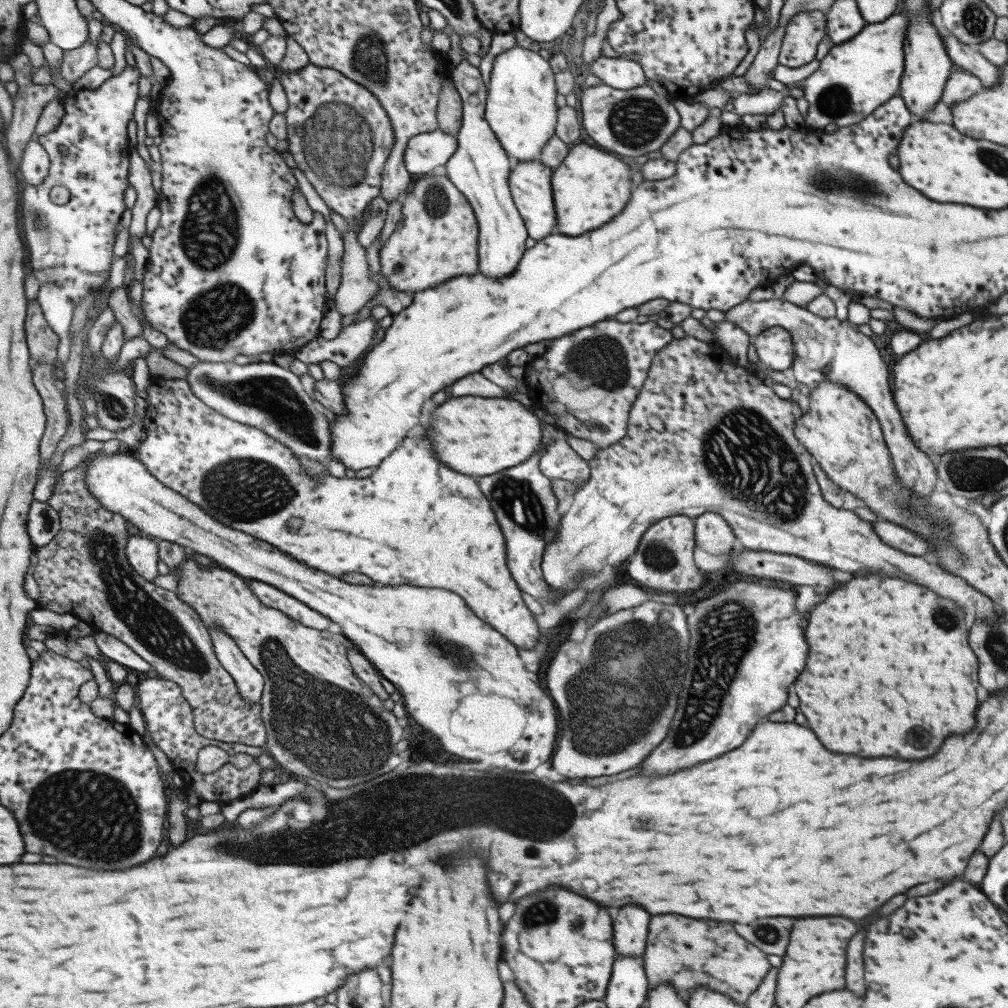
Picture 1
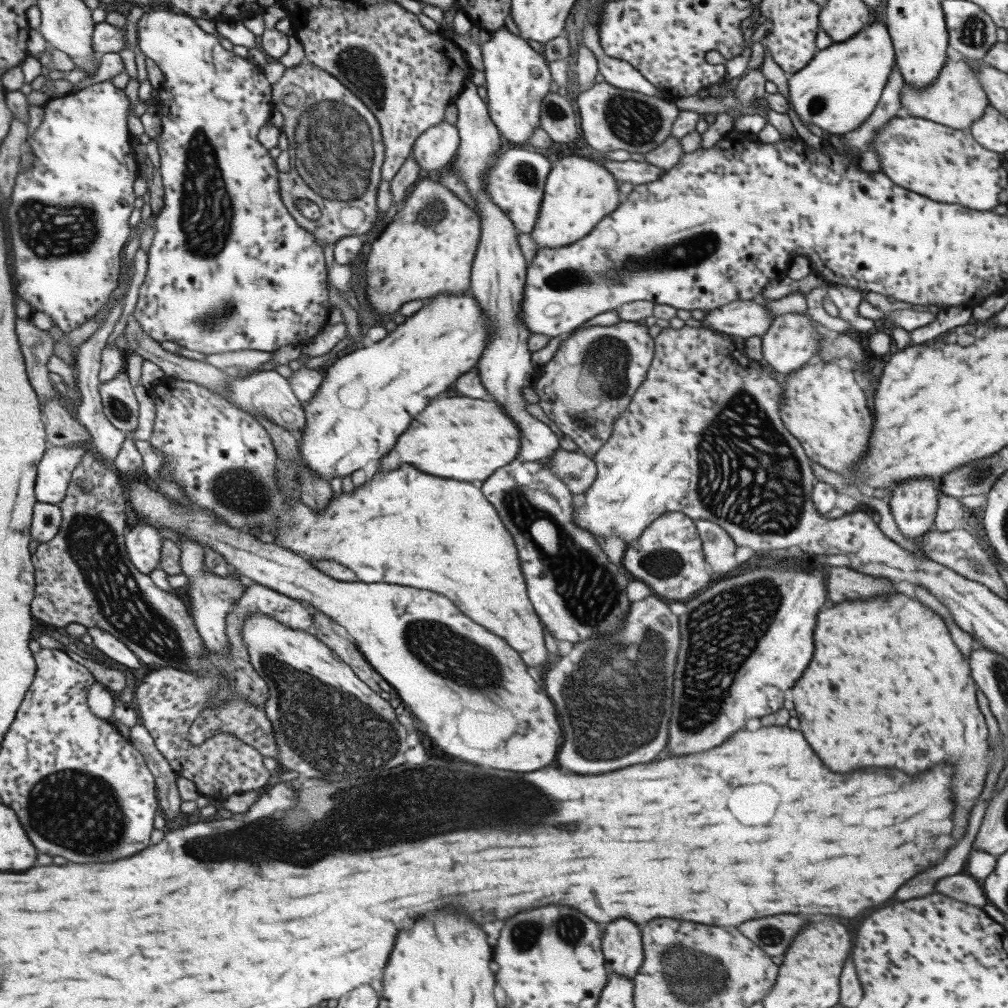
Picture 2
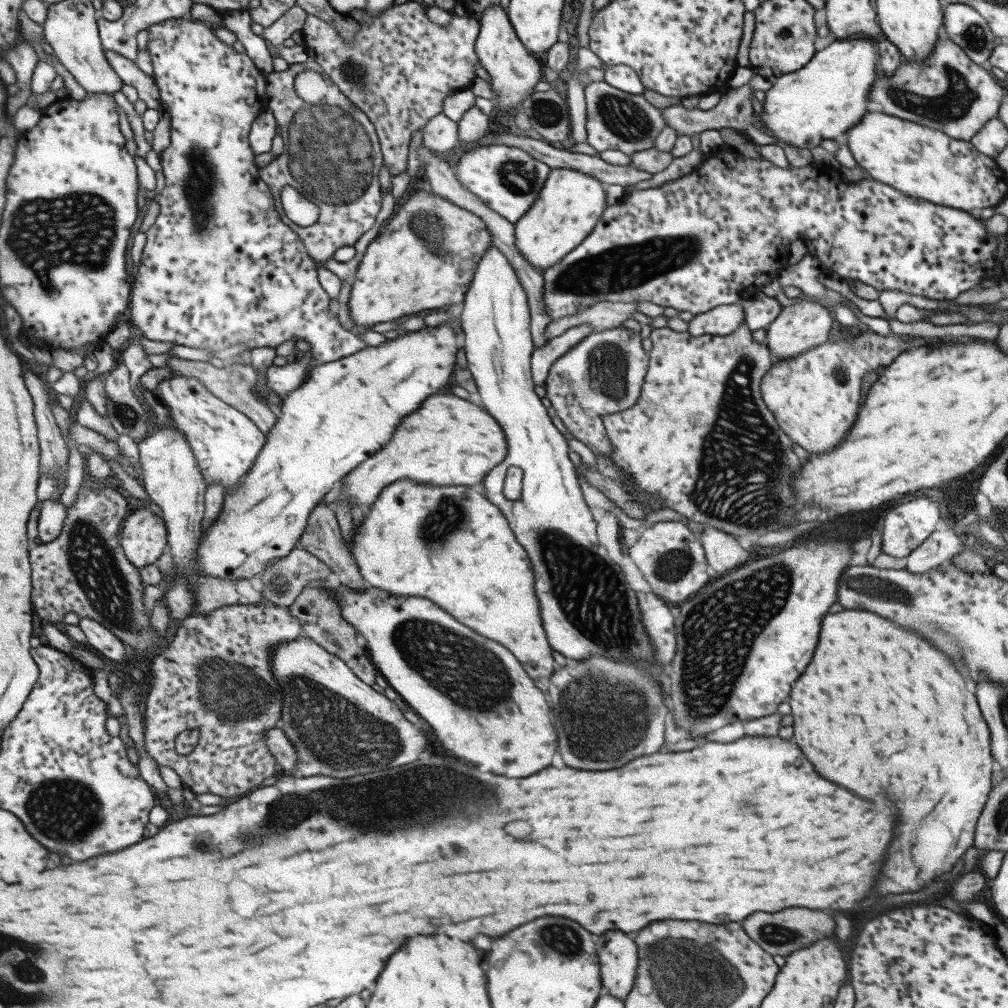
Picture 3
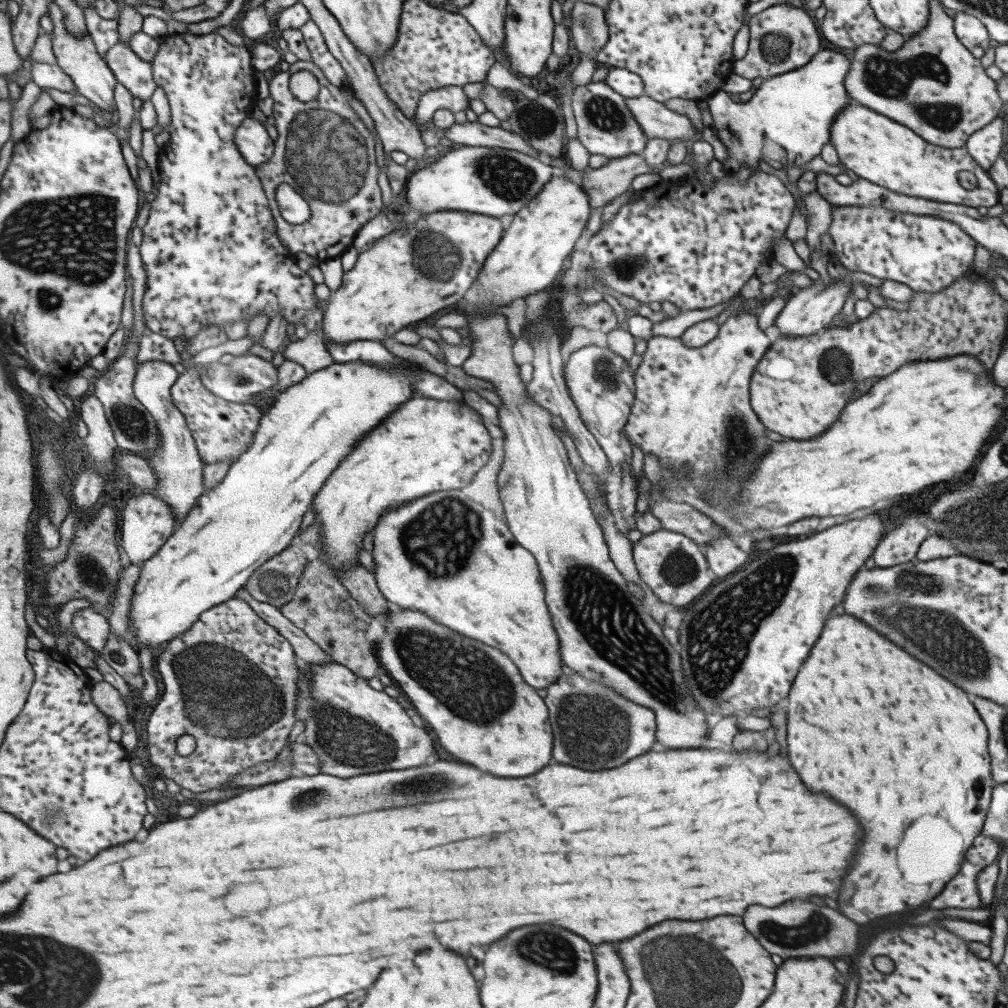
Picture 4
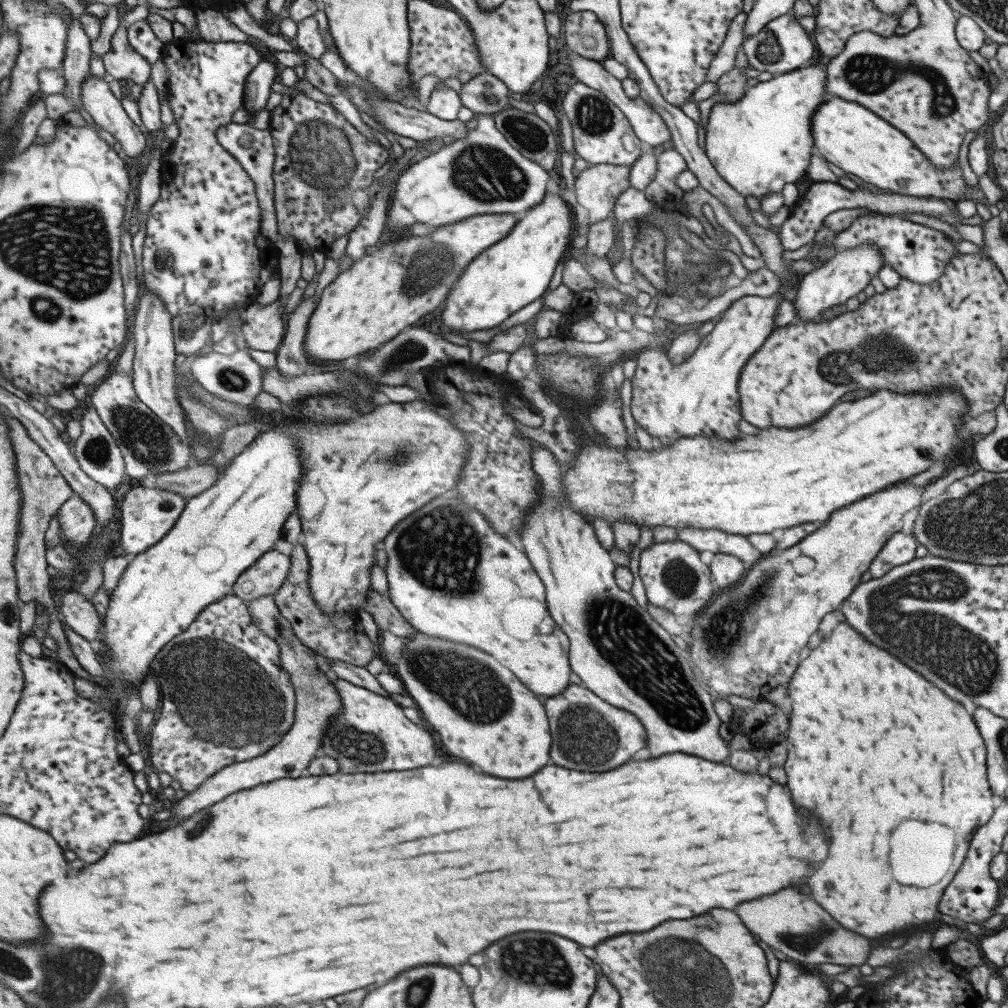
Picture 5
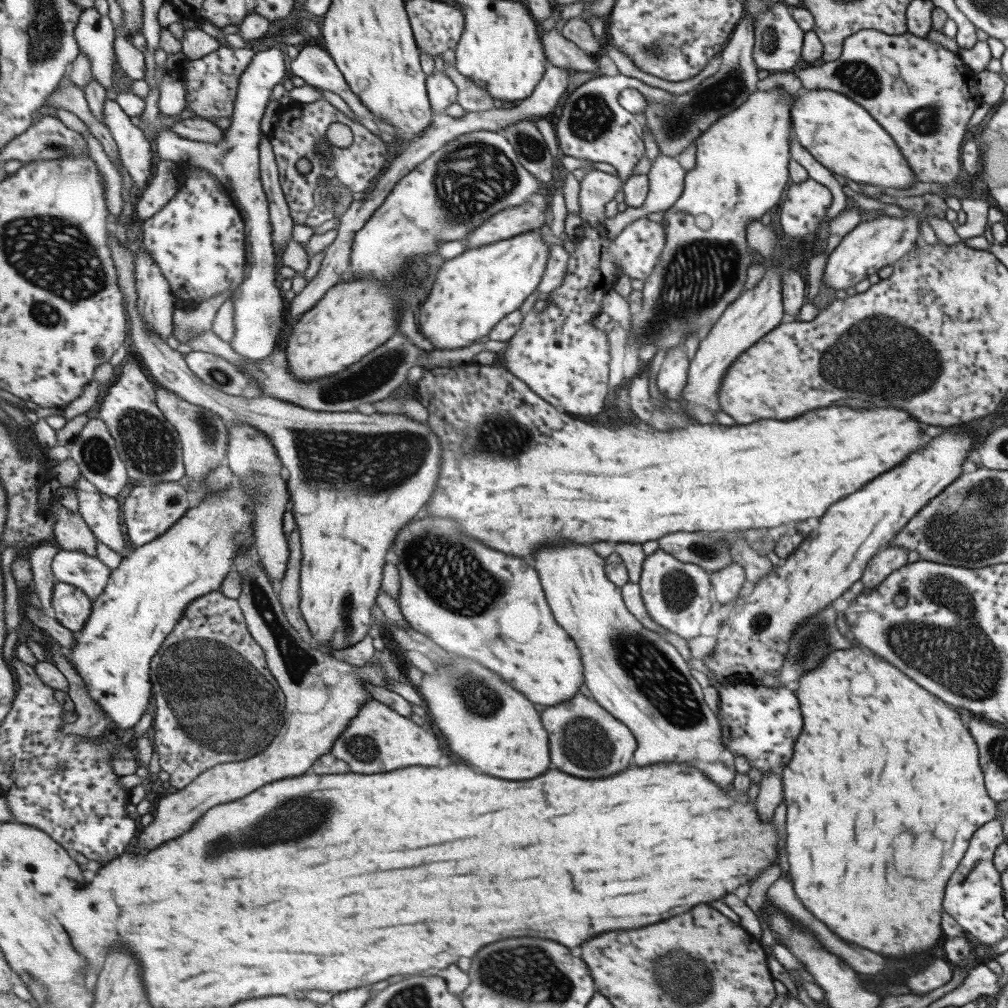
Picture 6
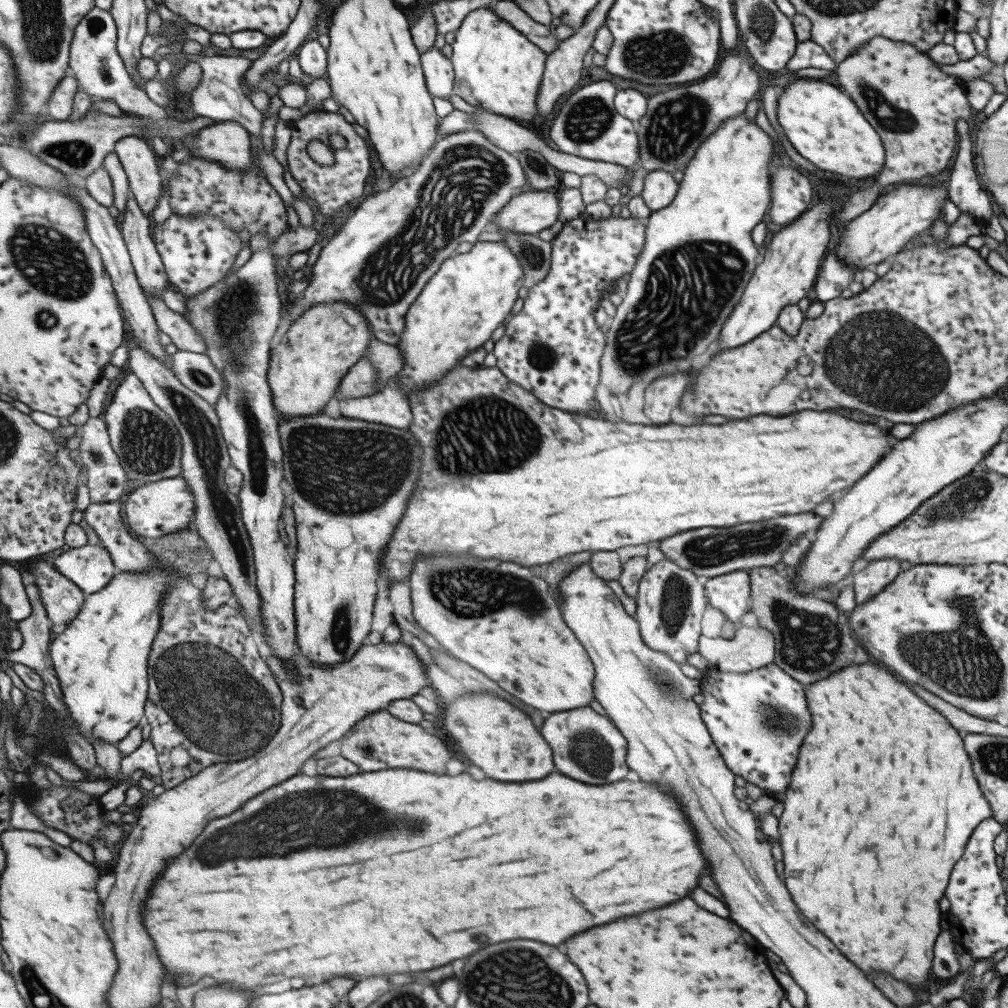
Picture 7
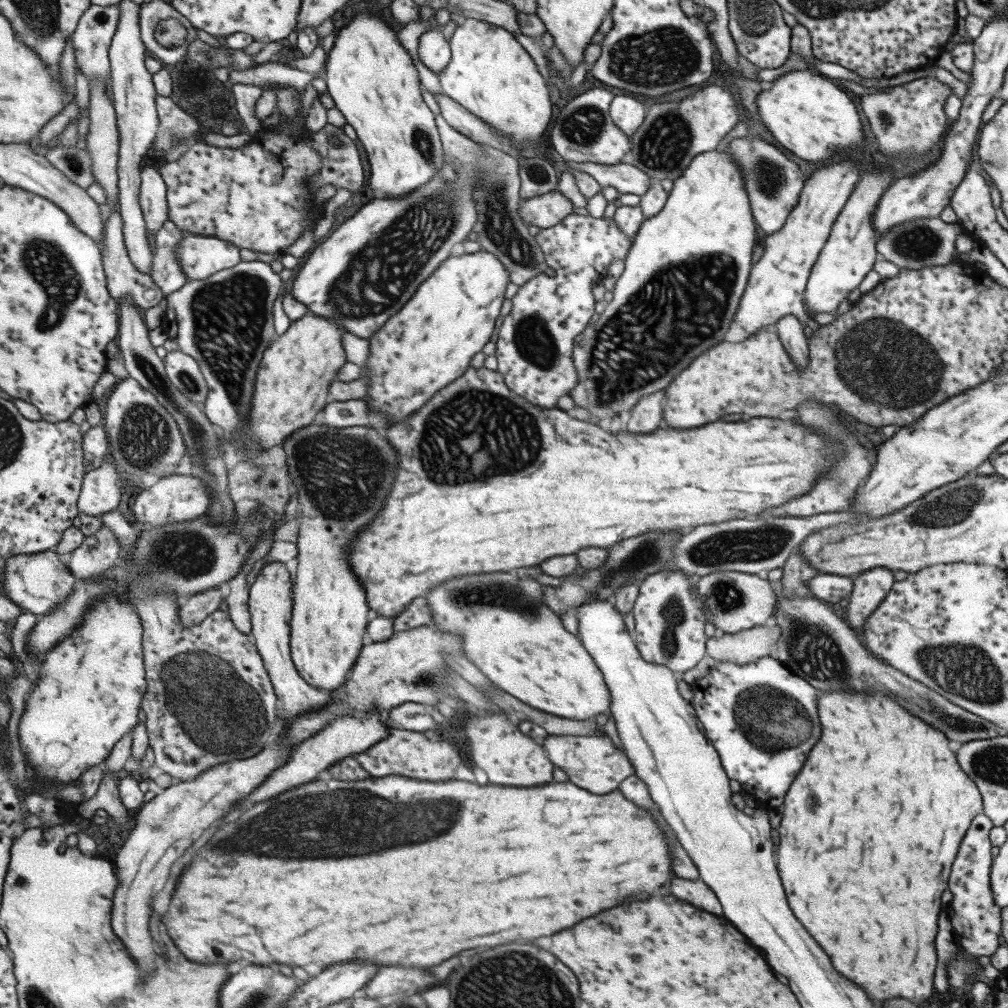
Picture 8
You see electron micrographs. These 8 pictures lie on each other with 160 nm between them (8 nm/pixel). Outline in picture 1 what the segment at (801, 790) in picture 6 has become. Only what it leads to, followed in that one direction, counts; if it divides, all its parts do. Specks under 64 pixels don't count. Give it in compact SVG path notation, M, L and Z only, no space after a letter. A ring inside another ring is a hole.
M861 574L861 576L851 578L847 584L841 584L833 592L829 592L827 598L809 612L809 618L807 618L809 624L805 626L805 632L803 632L807 648L809 648L807 660L805 660L805 668L799 672L797 680L793 682L793 688L799 696L799 712L807 718L809 728L817 734L823 746L831 752L855 754L863 758L877 758L877 756L865 756L865 754L897 754L891 758L919 760L933 754L941 746L943 736L969 732L975 726L975 708L977 708L977 698L975 698L977 658L967 644L967 628L965 628L963 618L965 618L965 613L951 599L940 597L931 589L902 578L887 578L881 574L867 574L867 576Z

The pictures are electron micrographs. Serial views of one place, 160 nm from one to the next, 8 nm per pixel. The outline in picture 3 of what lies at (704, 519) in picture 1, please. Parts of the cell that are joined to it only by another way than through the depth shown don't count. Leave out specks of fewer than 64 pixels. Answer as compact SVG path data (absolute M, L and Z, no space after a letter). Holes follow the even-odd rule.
M703 526L699 536L706 564L711 566L717 574L737 568L749 558L749 554L739 547L734 537L723 531Z

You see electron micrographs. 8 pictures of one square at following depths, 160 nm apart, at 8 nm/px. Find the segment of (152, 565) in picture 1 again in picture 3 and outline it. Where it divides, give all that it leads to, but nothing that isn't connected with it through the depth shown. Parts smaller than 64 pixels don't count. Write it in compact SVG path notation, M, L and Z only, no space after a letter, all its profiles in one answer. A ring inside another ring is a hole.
M141 507L127 517L123 527L123 548L127 558L139 569L156 564L166 551L168 544L168 528L162 515L157 516L148 507Z

